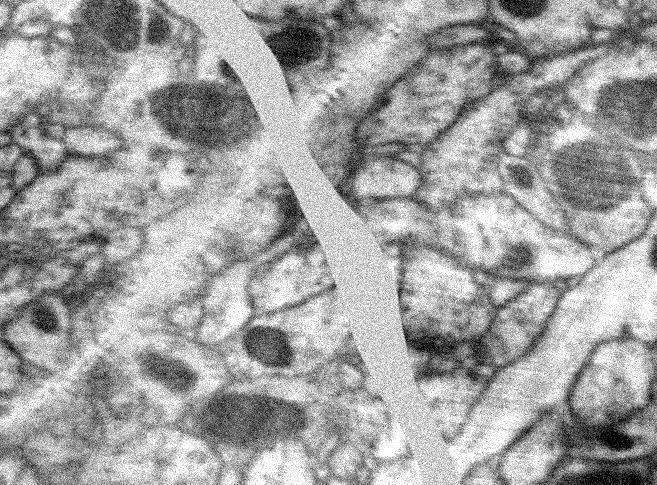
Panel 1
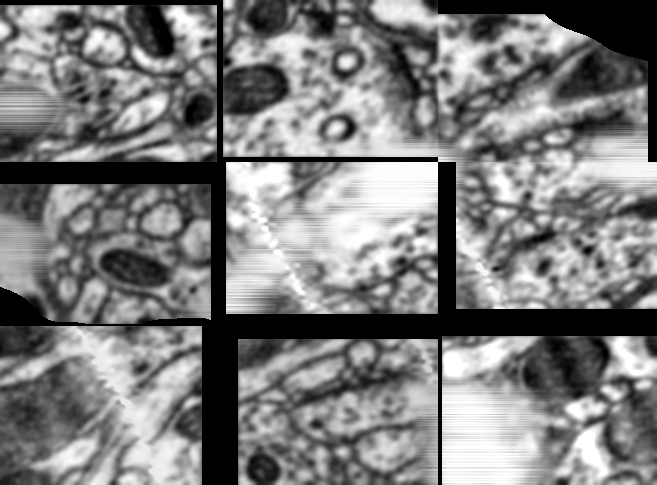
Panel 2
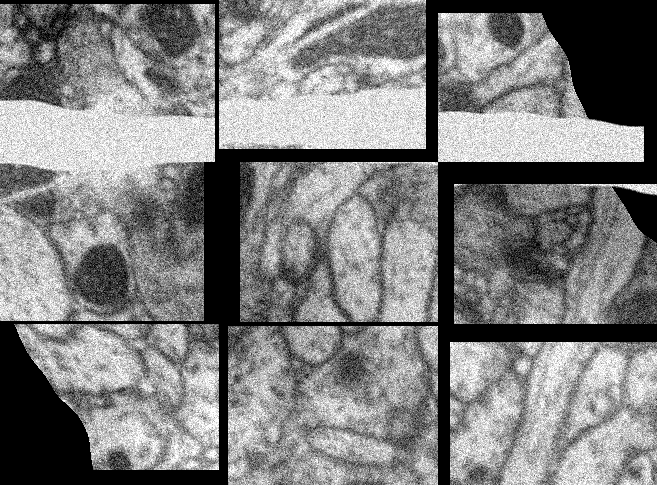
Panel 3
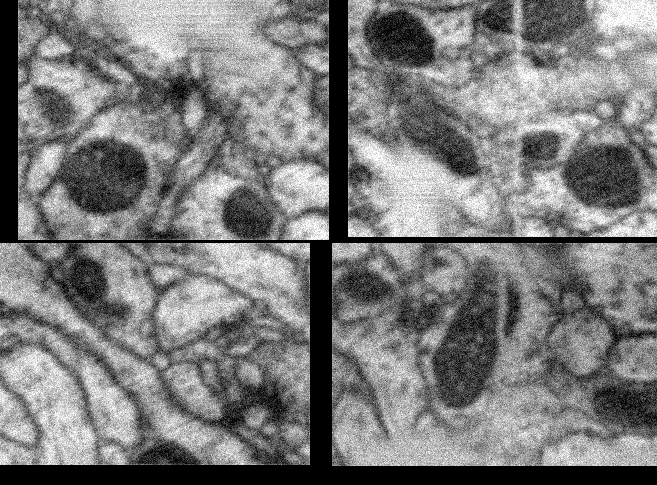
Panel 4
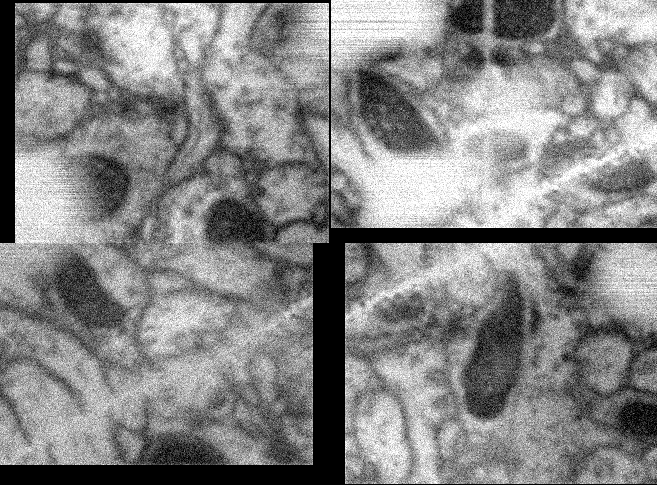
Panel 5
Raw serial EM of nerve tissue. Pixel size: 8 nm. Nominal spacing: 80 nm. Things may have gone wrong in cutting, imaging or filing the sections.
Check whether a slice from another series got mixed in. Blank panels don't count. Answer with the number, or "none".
2

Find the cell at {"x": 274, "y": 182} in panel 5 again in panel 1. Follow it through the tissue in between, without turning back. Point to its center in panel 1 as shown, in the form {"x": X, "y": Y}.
{"x": 383, "y": 177}

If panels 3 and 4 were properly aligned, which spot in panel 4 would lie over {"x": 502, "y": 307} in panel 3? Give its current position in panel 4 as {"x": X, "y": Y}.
{"x": 220, "y": 359}

